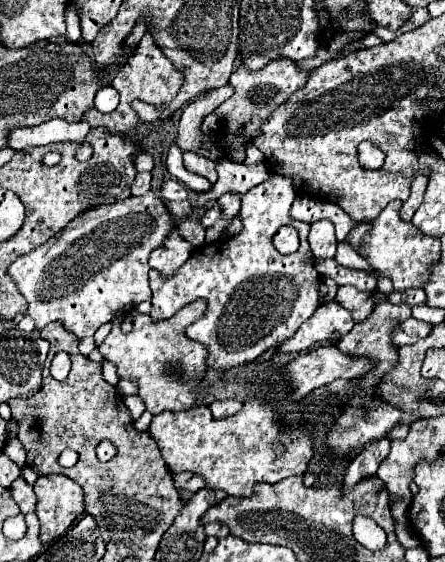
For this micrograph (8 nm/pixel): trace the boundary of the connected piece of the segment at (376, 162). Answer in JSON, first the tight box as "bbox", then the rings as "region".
{"bbox":[359,140,385,170],"region":[[[365,140],[359,144],[359,160],[361,160],[361,166],[379,170],[385,162],[385,152],[381,148],[373,146],[369,140]]]}

